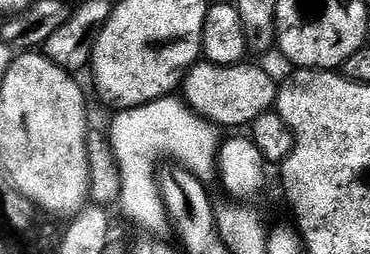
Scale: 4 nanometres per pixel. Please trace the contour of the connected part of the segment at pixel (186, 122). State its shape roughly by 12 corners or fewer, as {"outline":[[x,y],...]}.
{"outline":[[175,95],[124,109],[109,140],[118,204],[168,228],[155,164],[214,178],[220,130]]}

